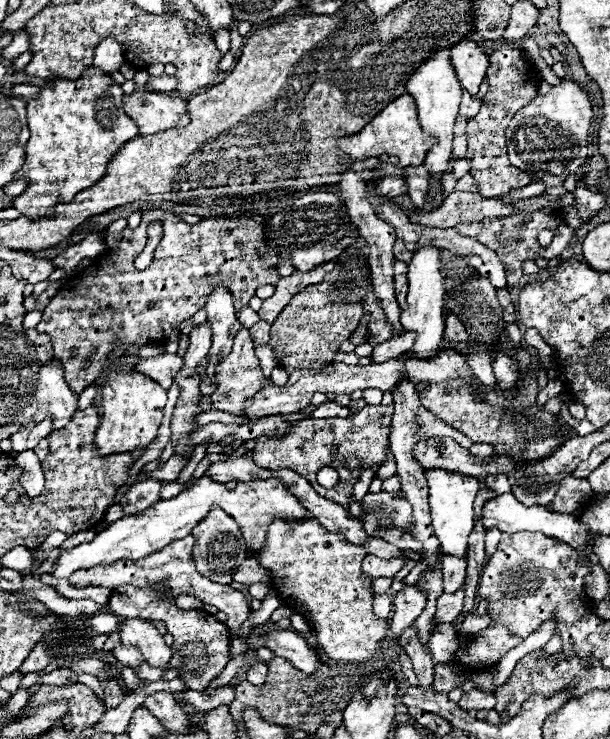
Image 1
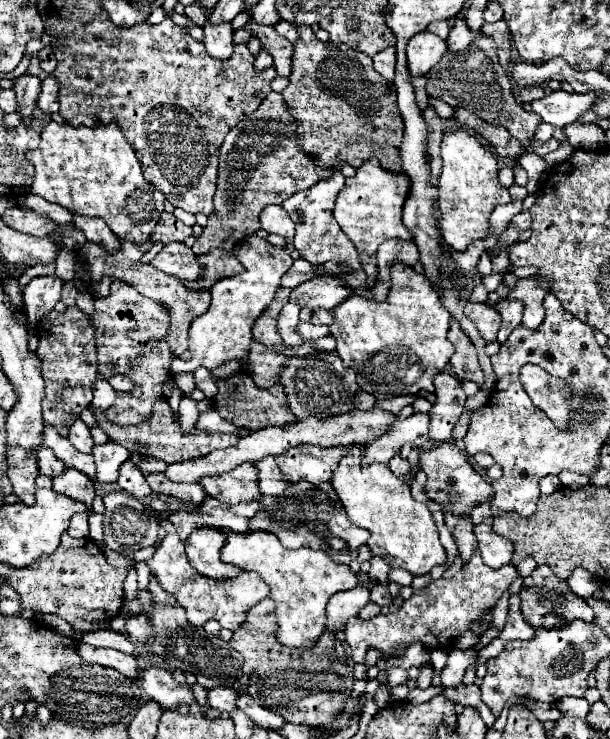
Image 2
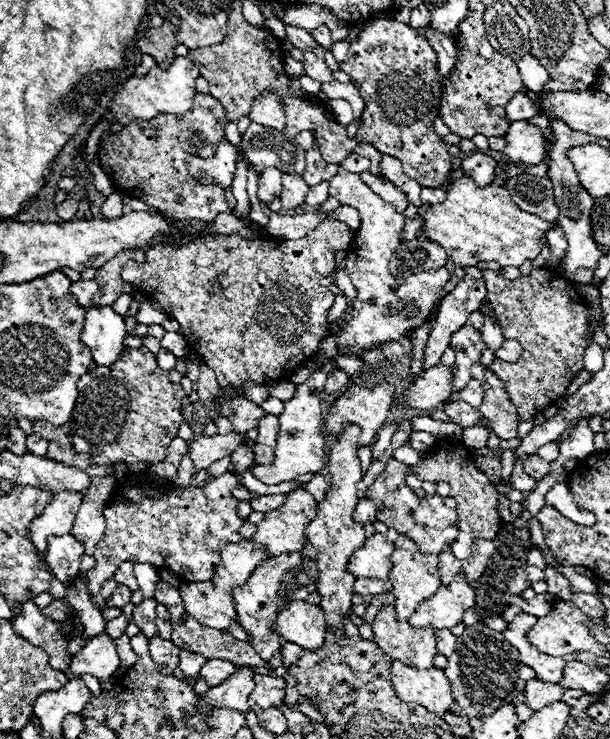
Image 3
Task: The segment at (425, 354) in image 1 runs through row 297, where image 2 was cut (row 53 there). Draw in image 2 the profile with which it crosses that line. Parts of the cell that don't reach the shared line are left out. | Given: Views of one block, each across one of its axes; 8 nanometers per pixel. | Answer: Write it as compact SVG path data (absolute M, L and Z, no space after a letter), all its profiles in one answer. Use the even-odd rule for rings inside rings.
M424 30L420 34L414 34L412 40L408 42L408 50L406 50L410 74L412 76L428 74L440 62L442 54L446 50L448 50L446 42L440 36L432 34L428 30Z

